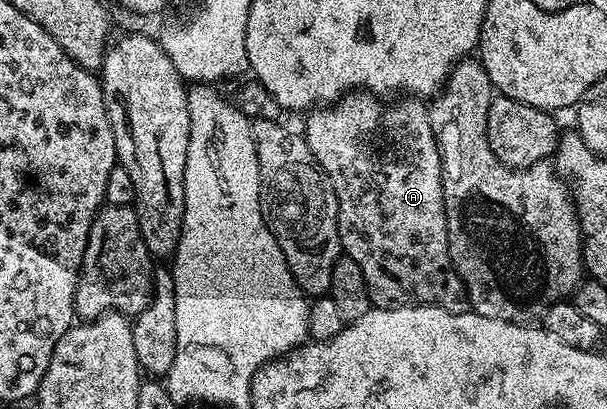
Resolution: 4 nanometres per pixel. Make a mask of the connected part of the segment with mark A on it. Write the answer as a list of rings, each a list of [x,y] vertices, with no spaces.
[[[355,90],[344,95],[333,104],[319,106],[310,113],[307,120],[307,132],[305,139],[309,150],[313,150],[313,158],[325,170],[333,190],[337,194],[337,206],[339,207],[339,242],[342,251],[357,266],[361,266],[361,274],[365,274],[365,282],[369,290],[369,298],[372,305],[377,308],[394,308],[405,304],[436,304],[450,312],[468,311],[467,291],[457,274],[457,270],[451,264],[449,254],[449,238],[447,237],[447,223],[445,222],[445,202],[443,201],[443,187],[441,186],[441,158],[439,147],[433,134],[431,114],[428,105],[419,98],[395,98],[392,104],[382,104],[378,95],[364,90]]]

